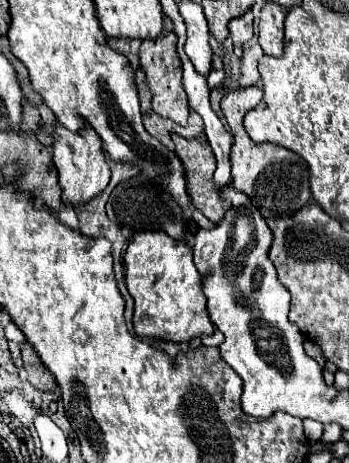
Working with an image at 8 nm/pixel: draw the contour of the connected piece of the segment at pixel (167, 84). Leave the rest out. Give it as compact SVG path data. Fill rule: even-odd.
M163 33L157 39L143 41L141 51L139 51L139 61L147 75L151 93L153 93L153 111L165 119L175 121L177 125L185 125L187 115L189 115L189 101L187 101L185 87L183 87L183 67L181 67L181 59L177 53L177 35Z

